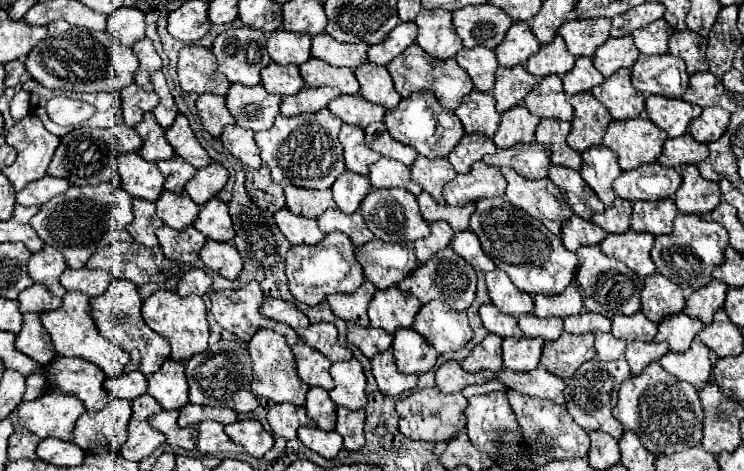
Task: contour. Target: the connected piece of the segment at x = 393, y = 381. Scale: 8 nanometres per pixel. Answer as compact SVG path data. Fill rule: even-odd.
M390 348L372 358L372 374L380 390L412 390L418 382L416 374L404 374L396 368Z

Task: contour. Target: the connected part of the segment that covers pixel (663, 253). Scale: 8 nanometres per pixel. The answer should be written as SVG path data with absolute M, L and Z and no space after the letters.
M678 214L672 232L656 236L652 260L662 276L676 282L682 290L692 292L706 286L712 280L714 266L724 262L726 246L728 246L728 232L722 224L706 222L696 214Z

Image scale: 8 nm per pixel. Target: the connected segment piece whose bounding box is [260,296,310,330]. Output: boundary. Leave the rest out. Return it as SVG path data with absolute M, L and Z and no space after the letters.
M266 298L260 306L260 314L266 316L266 318L272 318L272 320L280 320L280 322L286 322L290 324L294 330L298 328L304 328L308 326L308 318L304 312L300 312L294 304L290 302L284 302L284 300L278 300L278 298Z

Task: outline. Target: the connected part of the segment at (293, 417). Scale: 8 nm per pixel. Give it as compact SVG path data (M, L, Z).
M274 404L268 410L268 424L274 434L284 438L296 438L296 430L300 426L316 426L312 418L308 418L306 408L292 404Z

